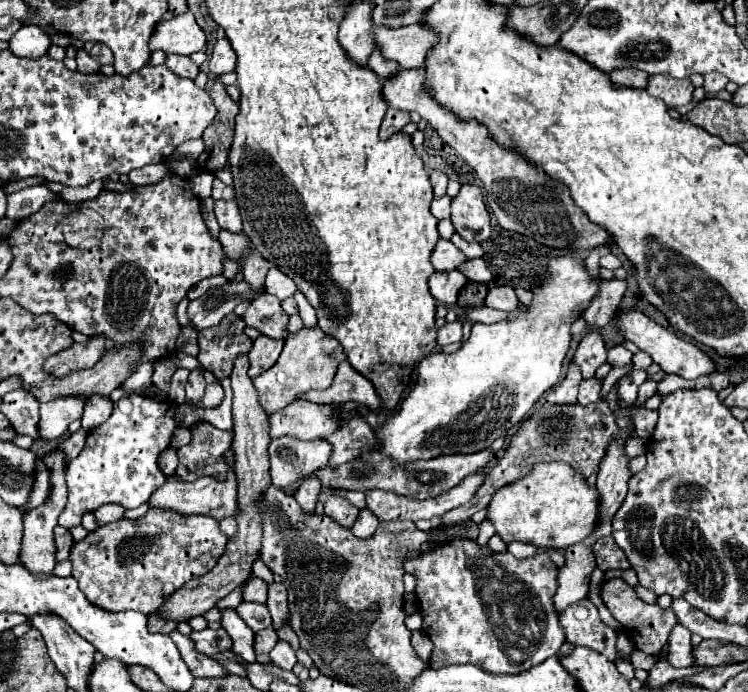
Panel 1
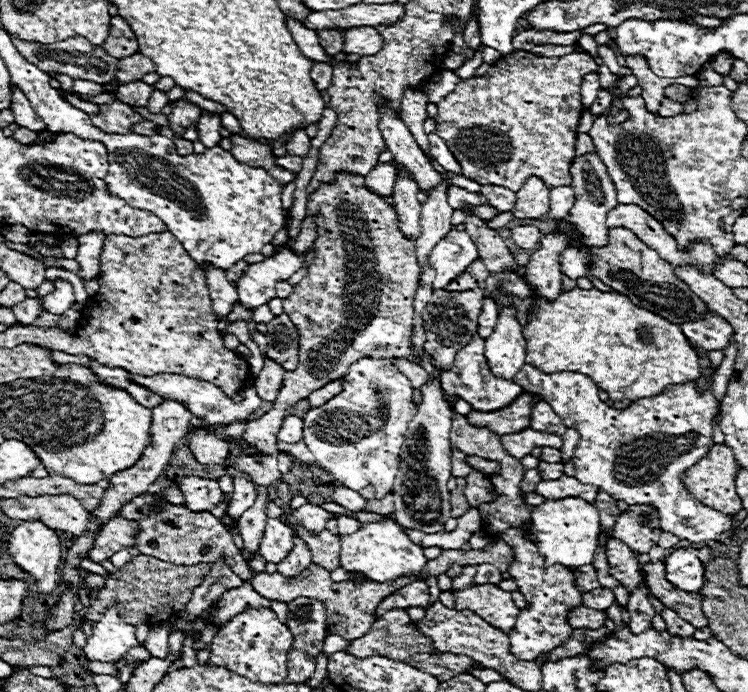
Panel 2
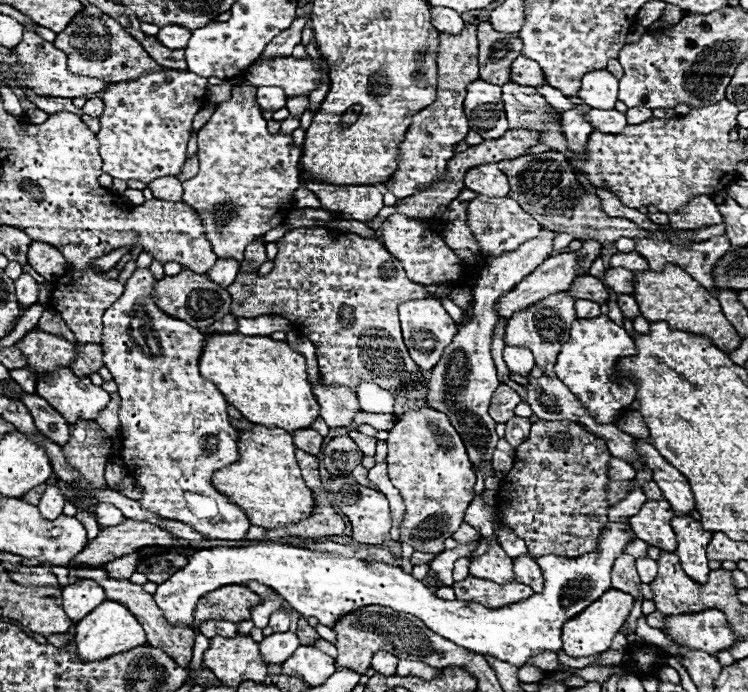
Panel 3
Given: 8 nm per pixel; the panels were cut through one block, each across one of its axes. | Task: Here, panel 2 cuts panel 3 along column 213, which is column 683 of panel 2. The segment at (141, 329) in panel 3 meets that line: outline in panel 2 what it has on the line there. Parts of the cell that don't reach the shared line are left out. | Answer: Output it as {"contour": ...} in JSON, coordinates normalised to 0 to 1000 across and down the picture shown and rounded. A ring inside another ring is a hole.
{"contour":[[[933,506],[933,517],[936,540],[947,552],[941,566],[933,564],[930,552],[901,555],[880,572],[850,578],[834,592],[821,592],[821,601],[818,590],[799,575],[799,558],[781,540],[730,540],[701,526],[698,538],[687,543],[687,552],[703,566],[722,569],[751,604],[751,613],[775,627],[767,659],[762,662],[770,676],[767,691],[778,699],[799,702],[818,720],[834,723],[842,731],[874,731],[885,769],[904,772],[909,780],[944,783],[976,766],[979,746],[941,731],[912,699],[914,682],[939,665],[955,645],[955,604],[963,598],[960,578],[952,569],[955,535],[949,532],[947,512]]]}

